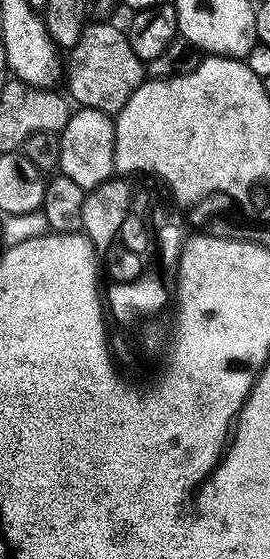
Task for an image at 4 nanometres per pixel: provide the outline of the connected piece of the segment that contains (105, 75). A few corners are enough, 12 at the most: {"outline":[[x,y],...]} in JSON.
{"outline":[[91,21],[66,56],[79,107],[114,116],[145,82],[126,30]]}

